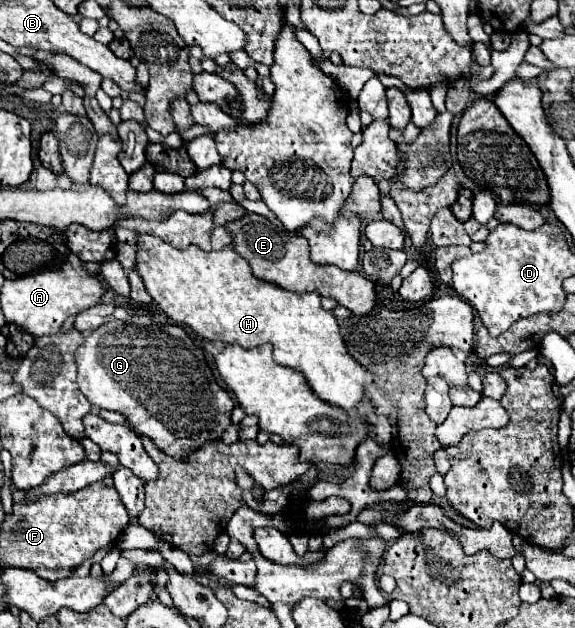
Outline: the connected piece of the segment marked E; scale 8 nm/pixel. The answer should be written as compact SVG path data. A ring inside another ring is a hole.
M247 213L243 219L229 223L227 229L231 231L233 237L233 249L249 261L251 271L255 277L263 281L271 281L287 291L295 293L307 293L307 291L317 291L321 297L331 297L339 305L347 307L355 315L367 315L377 303L377 293L375 285L371 279L361 275L359 271L343 271L339 267L331 265L317 265L309 259L309 247L307 239L281 231L275 225L271 225L265 217Z

